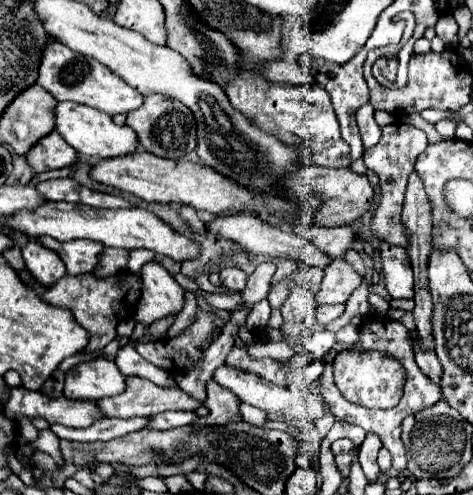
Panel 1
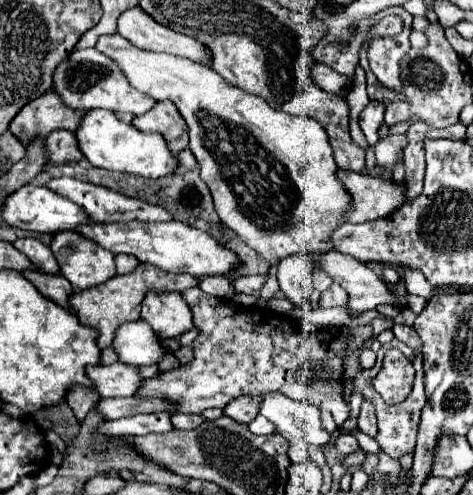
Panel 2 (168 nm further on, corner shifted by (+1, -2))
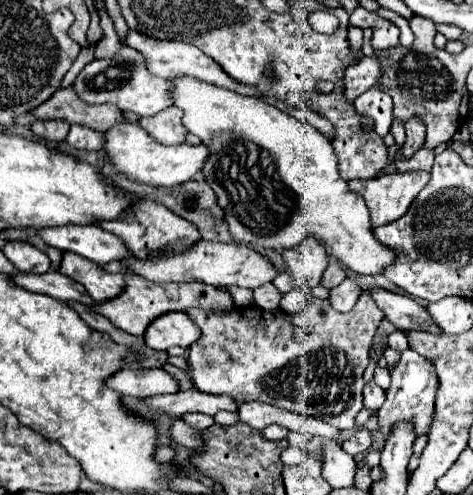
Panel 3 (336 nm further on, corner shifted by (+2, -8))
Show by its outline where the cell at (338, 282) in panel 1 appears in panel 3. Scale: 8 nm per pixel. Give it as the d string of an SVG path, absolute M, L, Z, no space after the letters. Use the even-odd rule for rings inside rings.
M346 278L340 286L330 290L332 308L338 310L338 312L350 312L360 294L362 294L362 288L352 278Z

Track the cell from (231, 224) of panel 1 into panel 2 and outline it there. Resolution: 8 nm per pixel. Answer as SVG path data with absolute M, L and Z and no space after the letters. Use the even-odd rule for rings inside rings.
M329 250L319 256L317 266L331 276L333 282L339 282L349 294L349 308L353 312L375 310L379 304L393 304L399 306L389 292L387 284L381 280L379 274L373 272L367 264L339 254L337 250Z

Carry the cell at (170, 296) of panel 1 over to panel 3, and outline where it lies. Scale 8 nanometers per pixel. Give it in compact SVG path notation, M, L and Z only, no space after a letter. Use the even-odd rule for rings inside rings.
M170 312L156 318L146 334L146 346L152 350L168 350L170 346L188 348L200 338L200 328L188 318L186 312Z

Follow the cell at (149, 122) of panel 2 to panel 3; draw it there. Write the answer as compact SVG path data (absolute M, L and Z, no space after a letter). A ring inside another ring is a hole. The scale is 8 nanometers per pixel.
M170 106L150 118L140 118L140 126L162 144L180 144L188 134L182 124L182 110L176 106Z

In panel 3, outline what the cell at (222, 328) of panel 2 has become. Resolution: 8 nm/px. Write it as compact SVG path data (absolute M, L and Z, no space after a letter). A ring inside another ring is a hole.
M368 290L346 314L334 312L328 298L310 300L302 314L268 312L258 306L238 308L226 316L200 308L190 308L186 314L202 330L200 340L190 346L194 388L226 394L238 402L268 402L318 418L338 430L354 428L354 418L364 406L362 374L370 362L376 328L384 318Z

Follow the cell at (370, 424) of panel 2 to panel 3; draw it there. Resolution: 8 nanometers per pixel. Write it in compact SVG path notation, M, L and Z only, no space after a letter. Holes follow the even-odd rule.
M368 382L364 386L364 406L376 412L384 404L384 398L386 398L386 392L380 386L376 386L376 382Z

